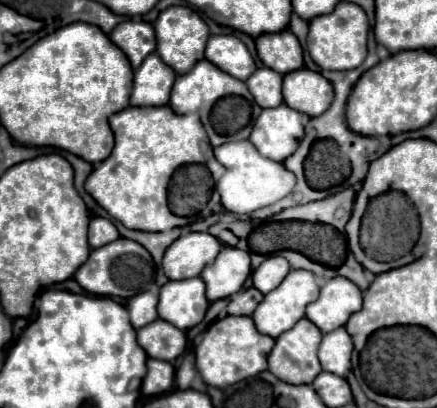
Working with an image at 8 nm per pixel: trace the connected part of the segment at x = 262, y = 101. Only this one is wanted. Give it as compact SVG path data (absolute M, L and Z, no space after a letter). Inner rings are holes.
M263 66L249 76L247 88L261 108L273 108L283 102L281 80L283 76L279 76L279 72L271 72L271 68Z

